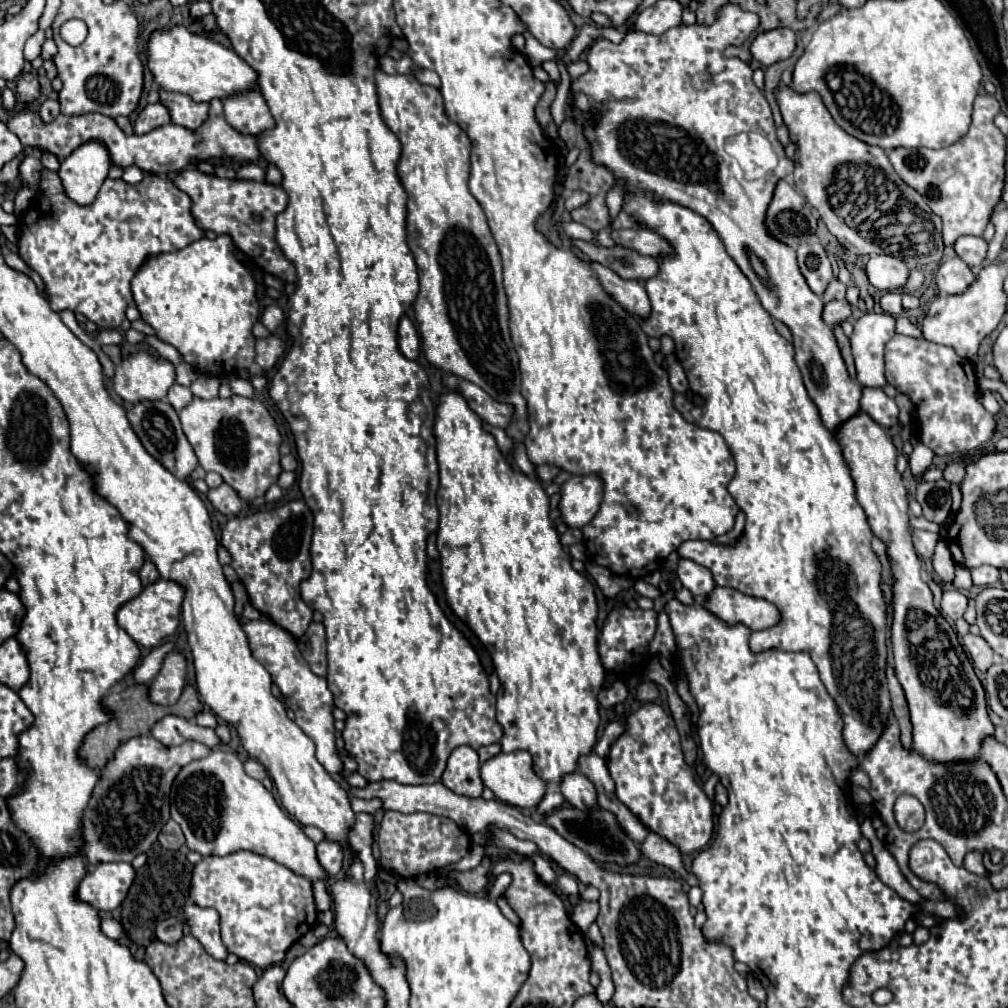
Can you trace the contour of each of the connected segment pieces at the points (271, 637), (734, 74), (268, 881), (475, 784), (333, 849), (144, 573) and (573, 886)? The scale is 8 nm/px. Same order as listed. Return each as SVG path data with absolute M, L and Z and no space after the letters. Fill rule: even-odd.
M258 619L258 621L248 621L244 625L244 631L250 639L250 649L254 659L264 665L264 669L272 675L272 681L280 687L286 707L296 713L296 725L314 741L318 751L318 761L322 761L324 769L330 775L342 773L342 761L336 755L336 743L334 743L334 717L332 717L334 703L326 679L310 671L306 659L298 651L294 637L286 633L282 627Z
M726 5L712 27L682 25L668 29L662 35L650 35L630 29L624 41L618 45L600 37L586 49L588 71L574 79L570 85L570 91L574 93L572 107L578 113L576 119L582 123L582 133L590 143L592 161L596 165L612 171L618 181L688 207L712 223L712 227L724 241L728 255L736 261L736 265L752 283L762 307L792 331L796 365L800 367L808 395L816 403L826 429L834 433L840 423L858 413L862 387L848 377L832 327L822 321L824 301L816 293L810 293L810 287L806 285L806 279L798 269L794 249L772 239L766 233L764 213L770 205L774 185L778 179L792 173L794 161L784 157L784 147L776 141L776 127L772 121L770 105L762 91L754 85L752 69L738 57L724 57L724 49L730 45L742 45L758 27L758 23L760 21L756 13L742 11L738 5ZM700 73L708 73L710 83L700 81ZM742 131L754 131L764 135L772 143L780 159L778 167L758 181L748 181L740 165L734 163L734 159L724 151L726 139Z
M238 851L228 857L204 857L200 863L196 863L190 879L190 899L198 907L216 909L220 915L222 943L226 949L260 969L282 963L286 951L314 927L318 915L312 897L312 883L306 877L294 875L284 865L250 851Z
M470 745L454 749L442 779L452 793L464 797L480 797L484 783L480 779L480 759L476 749L472 749Z
M326 839L322 843L318 843L318 861L332 877L338 877L338 873L342 873L344 857L346 857L346 853L340 843L326 841Z
M146 559L146 561L144 561L144 565L142 565L142 569L140 569L140 581L142 581L142 585L154 583L158 577L160 577L160 575L158 575L156 565L154 565L150 559Z
M562 873L562 875L558 875L558 879L556 879L556 885L558 885L558 889L560 889L562 893L578 897L578 881L576 881L572 875L568 875L568 873Z

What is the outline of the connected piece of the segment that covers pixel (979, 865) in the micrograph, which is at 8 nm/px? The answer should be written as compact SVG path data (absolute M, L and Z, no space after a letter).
M972 851L967 853L964 858L963 866L970 872L977 875L984 875L986 869L983 864L983 853Z

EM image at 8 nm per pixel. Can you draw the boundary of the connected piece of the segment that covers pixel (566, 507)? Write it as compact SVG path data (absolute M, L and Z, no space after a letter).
M596 475L570 477L560 487L560 513L568 527L584 527L592 521L602 501L602 481Z

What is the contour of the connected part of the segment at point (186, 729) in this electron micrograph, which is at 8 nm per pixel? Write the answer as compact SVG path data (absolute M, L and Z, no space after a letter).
M168 715L158 721L152 729L152 737L156 737L164 745L182 745L182 741L202 741L206 747L214 749L220 745L214 729L200 727L190 719Z

